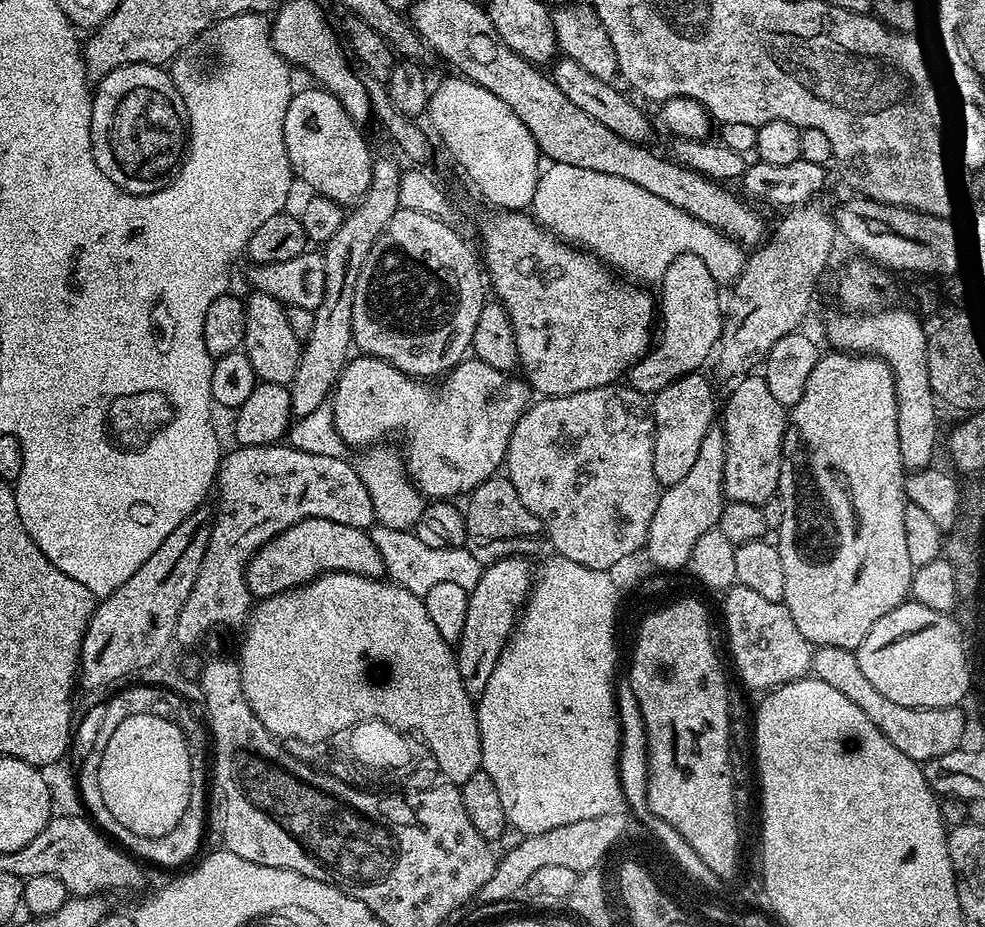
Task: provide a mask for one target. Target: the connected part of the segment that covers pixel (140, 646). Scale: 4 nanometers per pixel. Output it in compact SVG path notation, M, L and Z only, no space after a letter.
M211 507L195 508L177 526L174 534L170 534L170 538L166 538L166 542L162 542L162 546L158 546L158 550L154 550L154 554L150 554L150 558L146 558L146 562L142 562L142 566L138 566L138 570L134 570L134 574L130 574L126 582L122 582L122 586L118 586L118 590L97 603L80 647L78 680L85 689L104 690L107 684L119 685L135 677L144 667L155 665L161 659L159 656L167 650L168 643L173 643L178 614L182 614L182 602L186 602L186 597L190 594L190 586L194 584L194 578L198 576L198 566L202 564L202 554L206 552L213 515Z

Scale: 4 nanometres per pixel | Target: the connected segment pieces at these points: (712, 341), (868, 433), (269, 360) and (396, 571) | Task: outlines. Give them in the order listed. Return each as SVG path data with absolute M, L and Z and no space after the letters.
M678 254L678 258L666 266L658 281L658 288L658 343L645 352L626 373L627 383L641 394L661 392L670 382L703 369L700 367L707 360L709 363L716 351L724 325L721 289L698 254Z
M829 351L829 356L821 355L817 359L816 365L810 370L810 376L806 378L806 384L802 390L802 396L798 398L798 402L791 405L790 411L786 416L786 427L784 430L784 445L780 448L780 486L778 495L782 502L782 522L774 536L774 543L778 554L782 558L782 594L784 595L783 603L786 610L790 610L790 618L794 618L794 626L798 626L802 638L806 638L808 643L821 648L822 646L842 646L849 650L854 650L862 642L862 638L866 638L866 634L870 634L870 626L874 626L874 622L878 622L878 618L882 618L882 614L890 614L890 610L894 610L899 604L905 603L910 596L910 565L908 563L908 555L906 554L906 540L904 531L902 530L902 518L904 517L905 497L902 495L902 465L900 462L900 451L898 450L898 440L896 438L896 413L894 411L894 385L892 377L887 368L876 359L875 356L862 356L850 352Z
M253 291L244 305L244 343L242 351L250 358L250 366L254 366L257 381L266 384L289 385L294 378L294 370L298 370L302 342L290 330L288 313L285 305L279 304L270 294Z
M375 525L369 536L376 549L382 555L387 577L393 583L400 584L410 590L415 596L424 597L434 586L441 582L457 583L462 590L472 592L477 586L484 566L470 554L467 547L444 548L429 546L409 529L390 528L384 525Z

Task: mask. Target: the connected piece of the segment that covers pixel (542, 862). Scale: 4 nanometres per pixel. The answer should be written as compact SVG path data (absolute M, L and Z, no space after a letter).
M616 814L586 818L582 822L572 822L570 826L558 826L554 830L546 830L542 834L525 836L524 841L513 849L505 851L496 861L496 869L490 874L490 880L482 886L479 899L488 904L496 904L499 900L508 900L516 891L523 889L530 882L530 874L534 874L542 866L566 866L577 874L597 867L600 859L611 853L612 839L617 836L621 823Z

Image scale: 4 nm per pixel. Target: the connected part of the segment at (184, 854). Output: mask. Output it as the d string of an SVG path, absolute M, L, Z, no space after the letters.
M96 744L96 748L92 748L92 756L88 756L88 764L78 765L80 797L84 799L87 815L94 821L96 827L105 836L115 841L121 849L127 850L133 857L139 858L141 861L149 860L150 863L161 864L164 868L177 867L176 869L179 869L181 866L187 865L189 863L187 860L199 850L200 843L204 840L204 799L206 798L206 785L210 780L210 772L196 772L194 774L196 781L192 785L196 787L196 792L190 792L190 806L186 806L186 814L182 814L178 826L174 826L174 830L170 830L170 834L162 834L158 838L142 838L142 834L134 834L130 830L126 830L126 826L122 826L122 822L118 822L114 818L114 814L110 814L106 802L102 802L102 794L98 786L98 766L101 754L100 744Z

